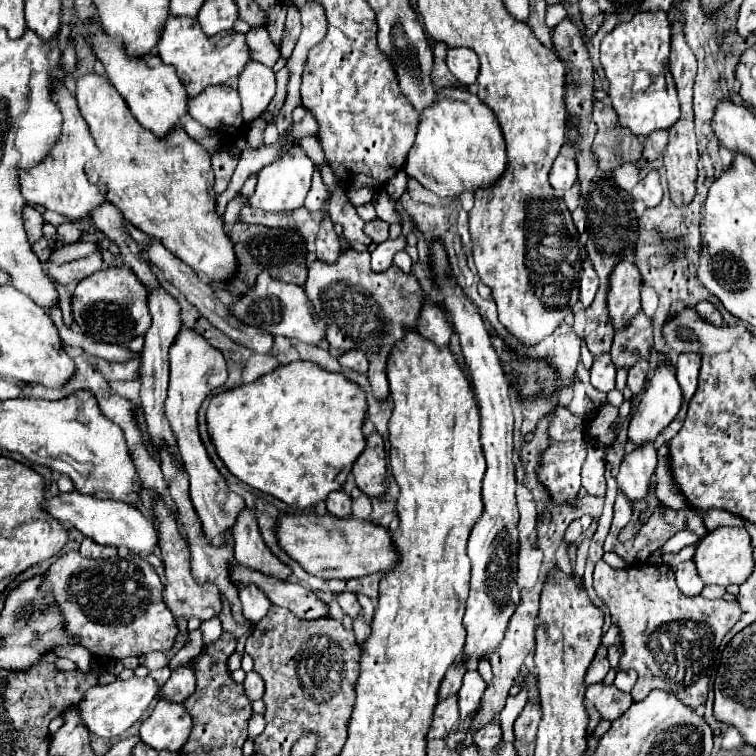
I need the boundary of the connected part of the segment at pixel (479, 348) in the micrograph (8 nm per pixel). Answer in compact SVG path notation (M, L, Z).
M437 242L433 246L433 278L437 284L437 294L445 302L447 312L451 314L453 328L461 338L461 348L465 354L467 368L475 386L475 396L481 410L481 442L487 458L487 472L483 478L483 502L485 512L475 524L467 554L471 558L471 592L467 598L465 628L467 644L465 658L481 658L499 646L503 640L505 628L511 614L519 606L519 588L517 588L517 498L515 498L515 464L513 464L513 408L511 408L511 384L505 376L499 356L493 348L491 334L479 314L479 308L465 296L463 290L455 284L455 278L449 272L447 254Z

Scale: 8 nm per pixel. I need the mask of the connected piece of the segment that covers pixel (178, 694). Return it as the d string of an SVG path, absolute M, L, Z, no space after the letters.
M191 660L185 666L171 670L171 678L161 688L159 696L171 698L173 702L185 702L185 698L191 696L193 692L195 692L195 668L193 668L193 660Z

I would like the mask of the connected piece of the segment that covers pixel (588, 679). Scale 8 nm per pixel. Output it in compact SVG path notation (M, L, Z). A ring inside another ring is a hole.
M599 646L597 654L595 654L595 660L593 664L589 666L587 670L587 676L585 676L585 684L595 684L595 682L601 682L609 672L609 660L607 660L607 646Z

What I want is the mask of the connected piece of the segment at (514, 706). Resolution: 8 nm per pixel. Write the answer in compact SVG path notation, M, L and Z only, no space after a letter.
M522 683L521 691L516 696L509 696L500 713L500 722L503 730L502 742L513 742L515 740L513 725L527 703L527 684Z

